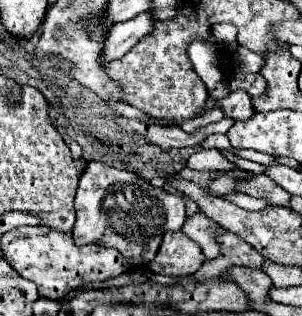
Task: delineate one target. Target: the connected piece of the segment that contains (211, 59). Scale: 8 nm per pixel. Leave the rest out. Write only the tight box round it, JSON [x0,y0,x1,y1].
[187,40,231,100]

